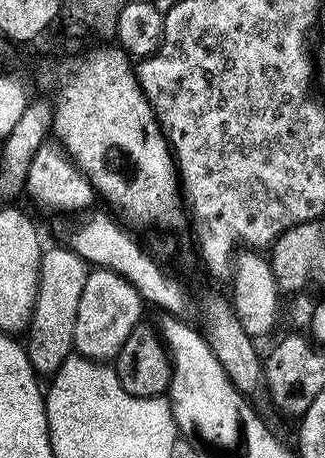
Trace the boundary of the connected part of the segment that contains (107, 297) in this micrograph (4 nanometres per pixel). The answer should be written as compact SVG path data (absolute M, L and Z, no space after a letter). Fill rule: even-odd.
M92 269L82 289L81 302L78 305L74 349L82 357L96 360L114 360L121 352L121 346L140 324L145 303L143 297L117 272Z

